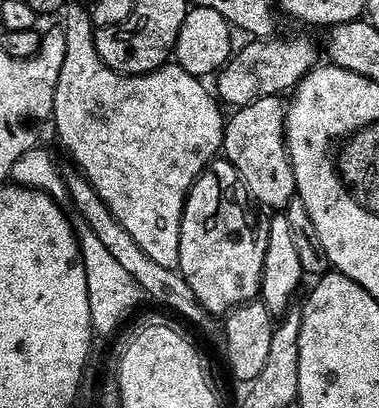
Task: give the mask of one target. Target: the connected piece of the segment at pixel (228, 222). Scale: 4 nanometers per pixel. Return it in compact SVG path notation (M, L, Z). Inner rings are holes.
M214 158L210 160L209 165L205 167L201 173L199 174L199 178L195 178L195 182L191 186L191 190L187 194L187 198L185 199L185 209L183 210L183 214L181 215L181 233L179 234L179 262L177 263L177 268L180 270L180 272L183 274L183 278L187 282L187 286L191 286L191 290L195 294L195 298L205 307L206 312L210 314L218 314L217 312L221 312L220 314L228 314L232 308L237 308L241 304L247 304L250 300L254 299L260 293L261 291L261 271L263 270L263 254L265 253L265 245L262 243L262 241L259 239L258 233L257 236L255 233L253 233L253 228L251 225L249 225L249 220L247 217L245 217L245 208L243 205L240 204L239 201L233 200L233 195L236 194L238 188L239 192L239 181L237 179L237 171L235 170L235 166L231 166L231 162L229 160L226 160L224 158Z

